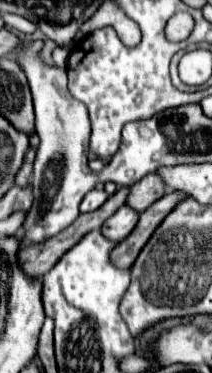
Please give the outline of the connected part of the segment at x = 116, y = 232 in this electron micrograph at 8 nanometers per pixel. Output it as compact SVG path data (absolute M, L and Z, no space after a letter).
M123 205L121 209L117 209L113 217L109 217L109 221L105 221L101 231L107 237L111 237L111 241L123 241L135 229L137 221L139 221L139 211L131 209L129 205Z

